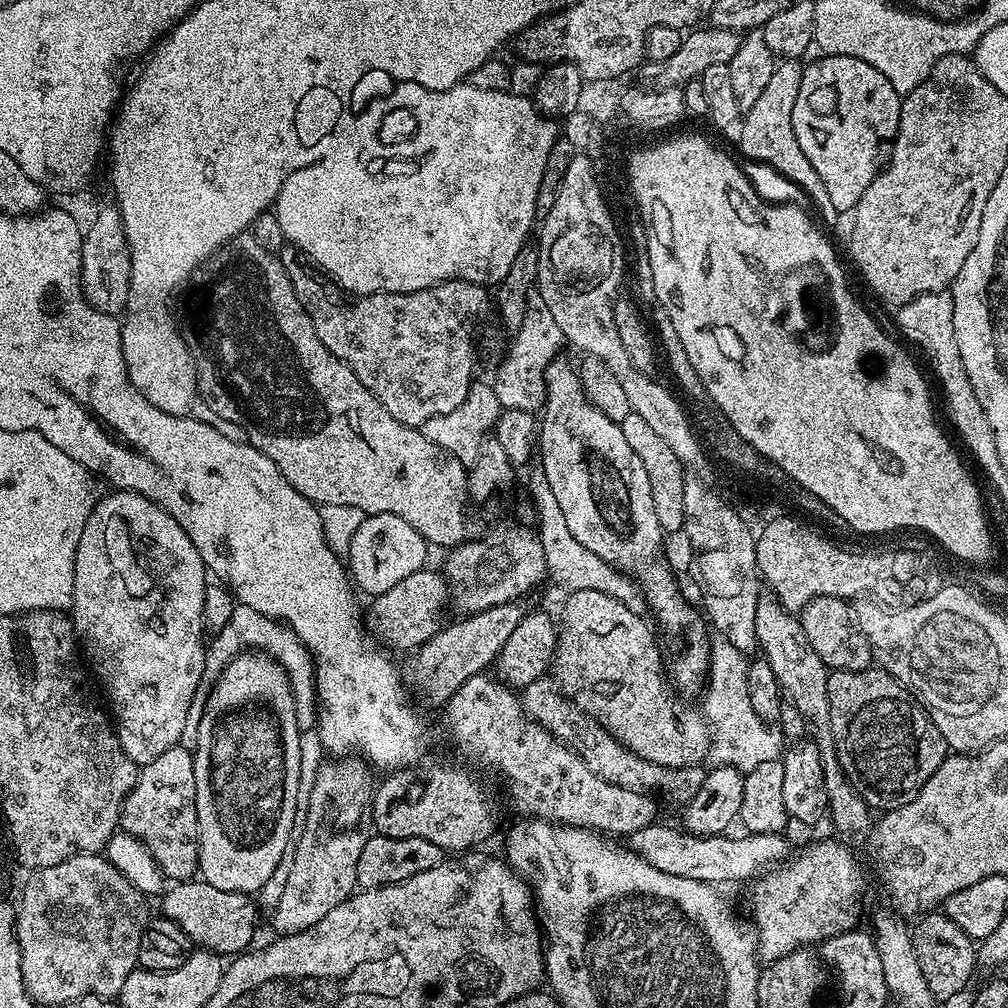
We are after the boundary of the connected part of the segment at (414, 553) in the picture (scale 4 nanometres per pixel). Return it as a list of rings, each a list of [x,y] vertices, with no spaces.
[[[394,514],[365,515],[362,526],[358,526],[354,538],[346,553],[346,568],[354,581],[355,587],[369,592],[369,597],[384,595],[390,586],[394,586],[402,578],[410,578],[410,574],[419,572],[429,563],[427,540],[410,526],[410,522],[402,522],[402,518],[394,518]]]

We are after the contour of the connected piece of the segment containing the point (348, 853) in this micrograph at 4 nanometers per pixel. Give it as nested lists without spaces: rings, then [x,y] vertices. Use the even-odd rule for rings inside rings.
[[[348,754],[343,758],[329,759],[329,764],[324,764],[316,772],[312,780],[312,789],[307,789],[308,813],[303,813],[304,829],[299,829],[294,840],[294,866],[290,870],[290,879],[286,882],[282,898],[278,898],[278,906],[271,909],[270,923],[277,937],[298,934],[326,918],[334,906],[353,895],[357,887],[356,871],[358,858],[362,855],[362,846],[366,846],[368,839],[374,835],[372,822],[372,797],[374,795],[374,779],[368,771],[369,765],[363,759]]]

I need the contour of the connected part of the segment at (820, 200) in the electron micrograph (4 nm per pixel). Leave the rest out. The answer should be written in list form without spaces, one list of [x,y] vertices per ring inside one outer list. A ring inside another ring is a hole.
[[[780,60],[777,63],[774,74],[770,74],[770,83],[763,88],[758,102],[754,102],[754,106],[743,113],[738,129],[740,152],[760,164],[769,164],[778,175],[797,184],[816,203],[821,216],[819,219],[827,225],[826,223],[832,224],[836,219],[841,219],[842,214],[836,209],[834,202],[830,202],[826,195],[826,186],[822,186],[822,178],[818,178],[818,170],[810,166],[810,158],[802,154],[802,146],[798,146],[798,138],[794,138],[792,115],[794,102],[798,102],[798,86],[802,86],[803,73],[800,60]]]

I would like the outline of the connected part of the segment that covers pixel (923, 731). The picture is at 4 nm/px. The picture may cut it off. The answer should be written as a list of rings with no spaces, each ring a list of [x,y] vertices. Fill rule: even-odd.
[[[879,666],[861,672],[829,671],[830,726],[836,757],[869,809],[891,810],[910,802],[950,755],[947,742],[911,692]]]

